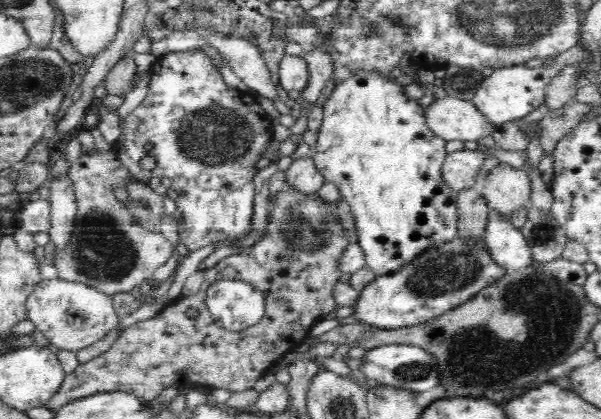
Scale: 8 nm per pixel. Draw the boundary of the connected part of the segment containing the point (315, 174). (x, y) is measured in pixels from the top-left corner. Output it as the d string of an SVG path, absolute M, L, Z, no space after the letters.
M312 155L293 158L285 174L287 178L286 184L302 192L319 190L325 182L324 175L320 172Z

